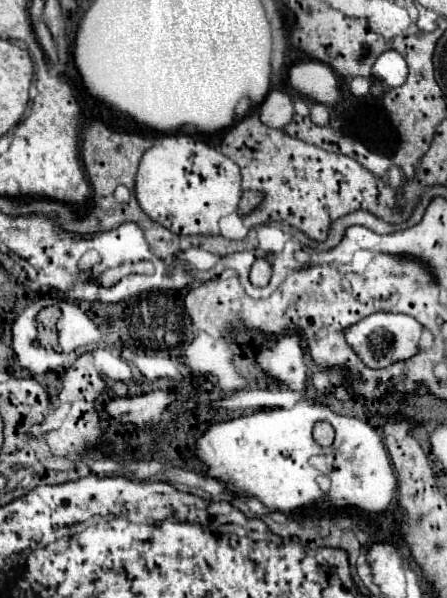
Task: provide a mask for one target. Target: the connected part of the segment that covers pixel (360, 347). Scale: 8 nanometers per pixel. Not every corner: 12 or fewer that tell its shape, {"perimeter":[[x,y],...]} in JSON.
{"perimeter":[[373,313],[345,339],[381,369],[419,349],[423,327],[409,315]]}

